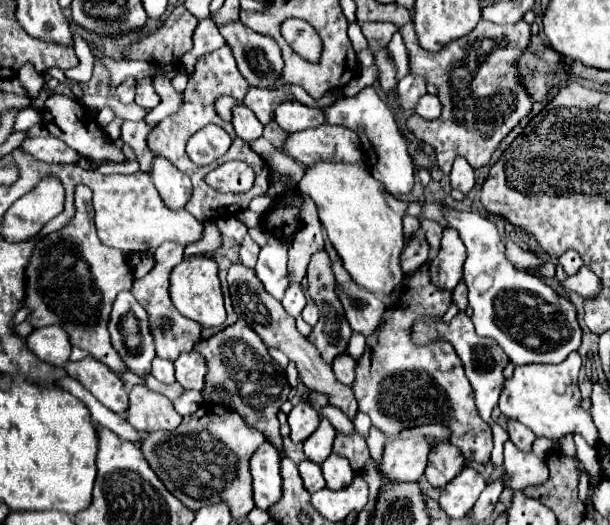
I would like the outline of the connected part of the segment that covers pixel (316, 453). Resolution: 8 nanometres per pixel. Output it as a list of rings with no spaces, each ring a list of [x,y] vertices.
[[[322,415],[318,429],[304,441],[304,455],[306,455],[306,459],[310,459],[310,461],[320,465],[332,453],[334,439],[336,439],[336,429]]]

